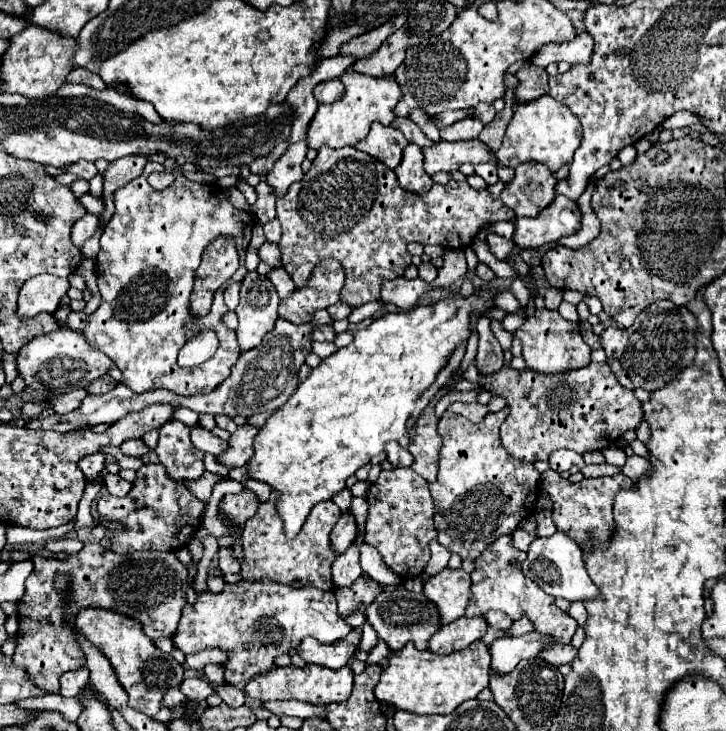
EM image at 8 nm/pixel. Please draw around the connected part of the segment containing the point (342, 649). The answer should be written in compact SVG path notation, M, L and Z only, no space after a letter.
M353 630L347 640L339 640L335 644L319 644L315 638L305 638L297 654L307 662L307 664L319 664L325 668L343 668L351 654L355 652L357 644L361 640L361 632Z

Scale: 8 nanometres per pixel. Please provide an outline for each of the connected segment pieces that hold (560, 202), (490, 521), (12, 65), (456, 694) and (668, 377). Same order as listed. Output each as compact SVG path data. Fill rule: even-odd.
M559 194L535 218L517 218L513 240L521 248L539 248L571 236L581 228L581 210L575 200Z
M509 408L487 414L479 424L445 412L439 420L443 440L437 480L429 484L435 502L437 542L463 560L475 560L491 542L503 534L511 534L517 524L527 518L539 498L541 474L533 464L519 462L499 444L499 426L507 418Z
M35 24L11 36L9 42L11 46L3 56L3 68L1 68L1 80L5 82L1 92L21 94L27 98L45 98L57 92L59 86L65 82L67 74L73 70L73 56L79 48L77 38L63 36L47 28L39 28Z
M483 640L471 642L467 648L451 654L435 654L431 650L417 650L415 644L405 644L399 652L393 652L389 666L383 670L379 684L375 686L375 698L383 704L391 704L397 710L409 710L415 714L449 714L459 704L475 698L489 684L491 654Z
M655 300L635 318L629 328L609 326L601 334L601 344L607 354L607 364L615 372L619 384L647 392L661 390L679 376L695 360L697 318L687 312L685 306L677 306L671 300Z

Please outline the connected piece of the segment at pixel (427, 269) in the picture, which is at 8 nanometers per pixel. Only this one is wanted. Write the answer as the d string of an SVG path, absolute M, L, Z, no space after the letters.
M421 262L419 264L419 278L427 280L427 282L433 282L437 278L437 268L431 262Z

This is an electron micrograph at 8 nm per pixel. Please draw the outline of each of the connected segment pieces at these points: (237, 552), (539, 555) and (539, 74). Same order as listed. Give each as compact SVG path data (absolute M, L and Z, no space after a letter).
M241 490L239 494L227 494L223 496L223 500L219 502L219 516L229 532L229 536L235 536L235 544L231 546L233 558L235 560L243 560L243 546L241 546L241 532L243 532L243 524L255 516L259 508L259 500L257 494L251 490Z
M555 532L549 538L537 538L535 544L531 544L527 552L527 560L521 564L525 576L529 576L545 594L553 598L565 598L569 602L583 602L583 600L593 600L599 596L599 588L595 582L589 578L583 552L581 548L561 532Z
M527 64L517 72L517 78L521 80L521 84L515 88L519 102L531 102L549 94L549 74L545 72L545 68Z

